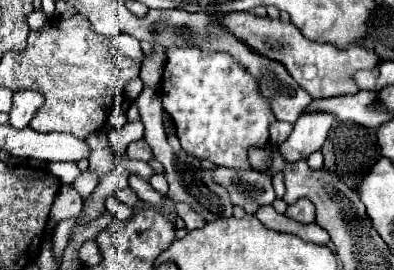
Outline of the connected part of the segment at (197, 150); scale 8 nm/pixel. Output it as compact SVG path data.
M169 48L167 64L161 80L163 108L171 114L175 124L175 134L181 148L197 158L209 160L219 166L229 168L251 168L247 164L247 148L265 146L269 140L269 124L275 122L271 108L265 98L257 94L255 78L227 52L201 52L199 48Z

